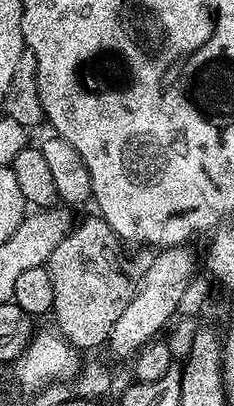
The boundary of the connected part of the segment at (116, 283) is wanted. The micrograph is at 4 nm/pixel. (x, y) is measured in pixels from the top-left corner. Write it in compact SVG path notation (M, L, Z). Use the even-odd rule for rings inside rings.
M92 214L89 220L77 223L54 246L54 254L50 254L46 265L50 278L54 278L54 306L52 312L56 316L55 327L60 335L77 350L84 348L96 348L107 345L108 336L114 330L114 322L122 318L122 310L130 306L132 293L134 291L134 280L124 273L124 260L120 257L122 241L119 236L114 234L114 230L105 220L100 219L99 215Z

